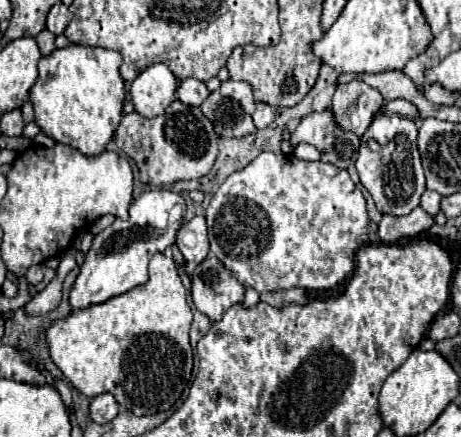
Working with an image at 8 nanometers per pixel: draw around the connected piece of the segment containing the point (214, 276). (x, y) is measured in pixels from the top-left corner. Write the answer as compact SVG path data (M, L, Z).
M207 257L195 267L193 275L193 303L211 321L221 321L231 305L243 301L245 287L223 267L217 257Z

